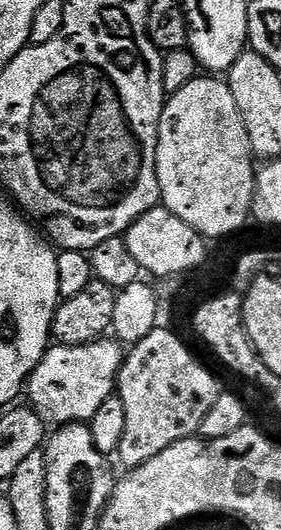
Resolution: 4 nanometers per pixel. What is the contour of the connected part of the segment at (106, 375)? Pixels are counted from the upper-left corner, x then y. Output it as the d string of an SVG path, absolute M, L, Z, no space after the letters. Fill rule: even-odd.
M111 338L72 348L65 344L48 347L25 385L25 396L31 399L28 400L30 407L48 426L89 422L93 414L101 410L101 402L116 391L124 355L124 349Z

